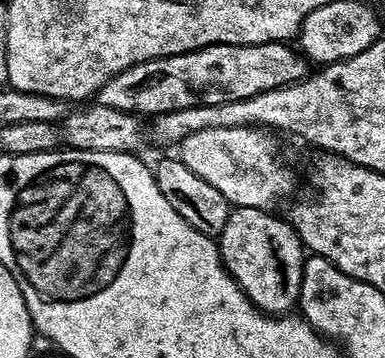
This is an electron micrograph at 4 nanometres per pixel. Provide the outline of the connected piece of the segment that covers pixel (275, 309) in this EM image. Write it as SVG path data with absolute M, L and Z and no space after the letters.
M233 208L219 237L221 261L233 276L233 280L247 294L256 308L266 314L289 314L298 307L297 295L301 289L306 249L288 219L272 216L272 211L263 208Z

